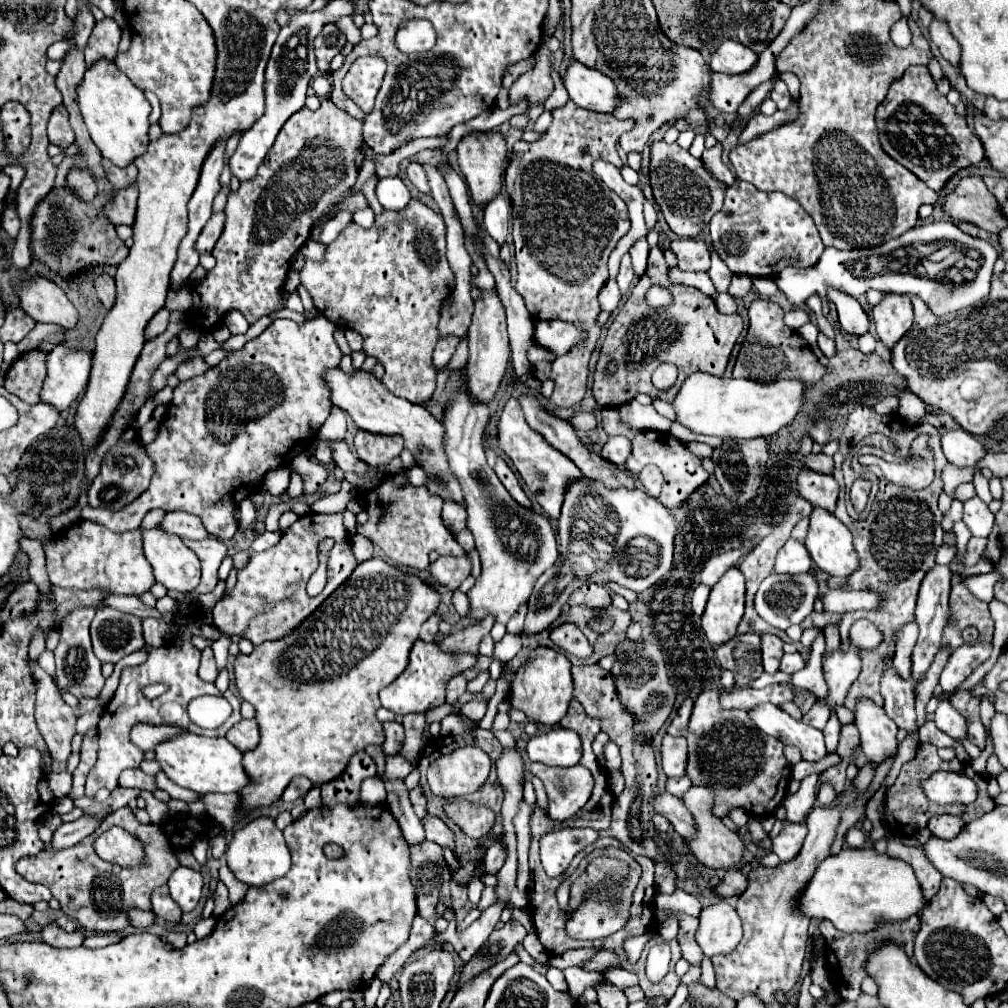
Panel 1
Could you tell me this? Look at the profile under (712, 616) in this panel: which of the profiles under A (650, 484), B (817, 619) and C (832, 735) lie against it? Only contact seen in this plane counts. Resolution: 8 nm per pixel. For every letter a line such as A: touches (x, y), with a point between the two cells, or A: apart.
A: apart
B: apart
C: apart

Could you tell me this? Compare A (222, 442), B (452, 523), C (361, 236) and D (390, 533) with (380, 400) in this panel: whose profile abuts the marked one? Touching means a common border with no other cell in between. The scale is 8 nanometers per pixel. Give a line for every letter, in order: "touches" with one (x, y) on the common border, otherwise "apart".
A: touches (328, 384)
B: touches (455, 502)
C: touches (398, 396)
D: touches (433, 494)

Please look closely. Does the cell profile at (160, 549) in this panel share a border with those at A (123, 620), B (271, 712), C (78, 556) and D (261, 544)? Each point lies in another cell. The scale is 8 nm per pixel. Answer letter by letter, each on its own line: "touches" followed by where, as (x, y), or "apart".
A: apart
B: apart
C: touches (145, 555)
D: apart

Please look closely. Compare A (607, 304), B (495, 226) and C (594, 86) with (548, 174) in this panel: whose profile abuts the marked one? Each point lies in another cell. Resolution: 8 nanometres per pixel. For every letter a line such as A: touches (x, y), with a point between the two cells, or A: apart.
A: touches (600, 292)
B: touches (510, 208)
C: touches (589, 109)

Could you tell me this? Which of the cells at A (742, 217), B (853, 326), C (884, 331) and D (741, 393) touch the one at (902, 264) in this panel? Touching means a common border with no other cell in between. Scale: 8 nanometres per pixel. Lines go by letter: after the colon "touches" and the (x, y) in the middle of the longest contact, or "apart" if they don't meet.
A: touches (799, 267)
B: touches (839, 292)
C: touches (898, 294)
D: apart

